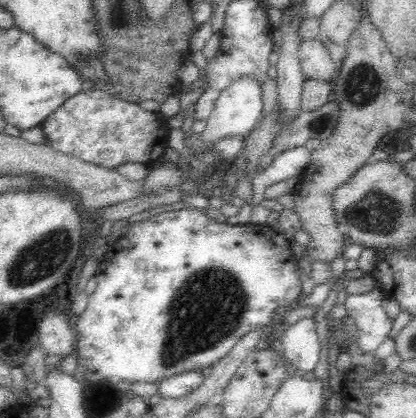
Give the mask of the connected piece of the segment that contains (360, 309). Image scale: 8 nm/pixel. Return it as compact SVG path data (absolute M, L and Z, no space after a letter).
M377 287L368 293L349 294L343 296L343 304L345 305L348 315L350 315L356 323L358 329L358 346L365 353L373 354L376 352L383 341L386 340L387 334L391 329L391 319L385 314L385 310L381 306L383 295Z

